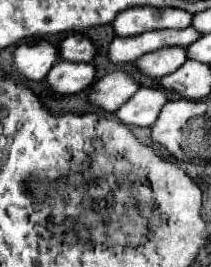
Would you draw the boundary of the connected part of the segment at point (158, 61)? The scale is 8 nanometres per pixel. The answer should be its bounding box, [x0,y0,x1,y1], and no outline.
[136,47,186,77]

